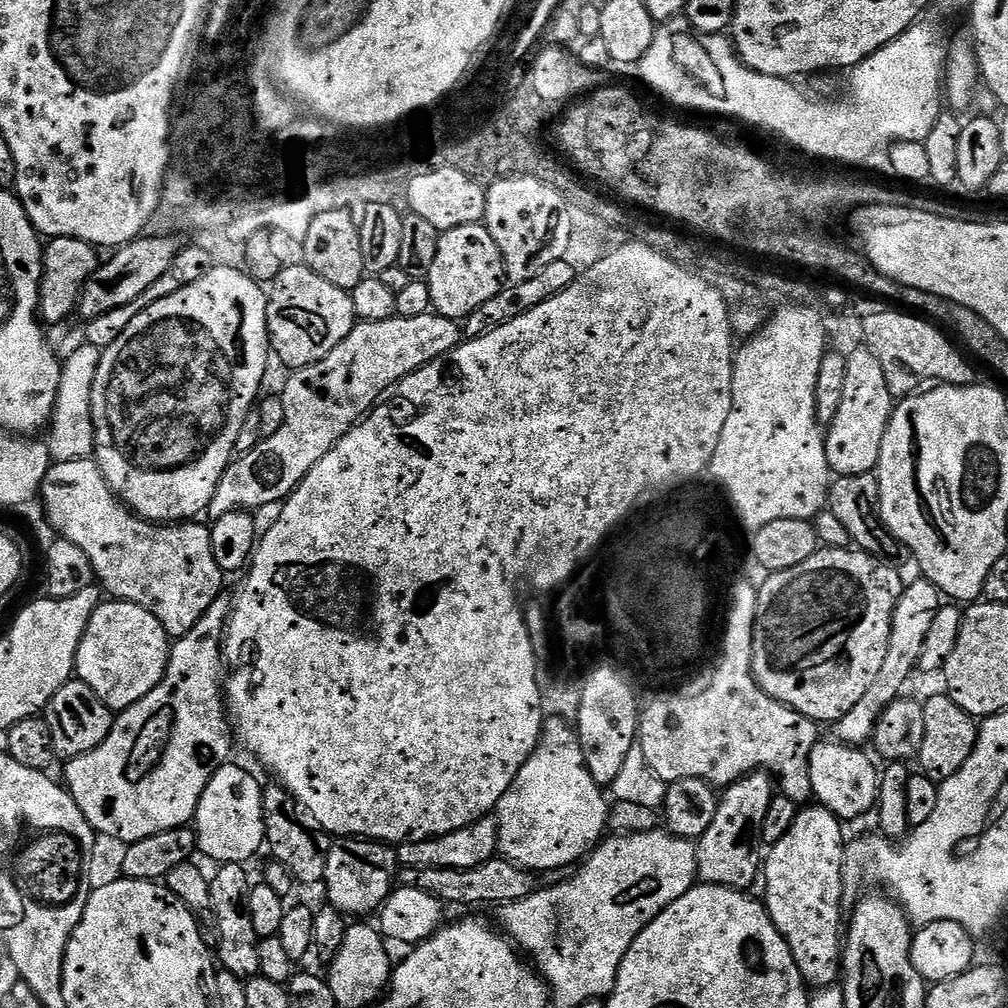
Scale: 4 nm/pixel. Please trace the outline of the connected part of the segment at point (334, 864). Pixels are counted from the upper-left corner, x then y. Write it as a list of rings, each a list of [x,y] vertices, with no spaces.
[[[344,838],[333,843],[329,851],[329,861],[326,862],[323,887],[328,887],[327,903],[344,913],[348,918],[364,918],[367,912],[375,913],[384,905],[390,893],[394,891],[394,885],[398,880],[398,861],[395,851],[389,845],[374,840],[363,838]]]

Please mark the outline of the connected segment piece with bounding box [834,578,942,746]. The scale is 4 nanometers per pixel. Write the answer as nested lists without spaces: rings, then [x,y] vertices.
[[[916,578],[913,584],[911,581],[911,583],[905,587],[903,594],[898,598],[898,606],[894,610],[890,646],[886,650],[886,662],[882,662],[882,670],[878,674],[874,686],[870,686],[870,690],[866,690],[866,694],[859,700],[858,706],[854,706],[854,710],[847,712],[841,720],[835,721],[834,728],[836,728],[836,733],[834,733],[834,736],[839,743],[849,746],[864,746],[871,741],[874,730],[878,726],[878,722],[882,718],[884,711],[886,711],[892,703],[905,695],[904,687],[907,686],[908,679],[914,674],[917,675],[920,659],[922,658],[922,646],[926,642],[926,634],[930,634],[930,626],[934,622],[934,614],[938,614],[938,610],[941,606],[942,594],[929,580]]]

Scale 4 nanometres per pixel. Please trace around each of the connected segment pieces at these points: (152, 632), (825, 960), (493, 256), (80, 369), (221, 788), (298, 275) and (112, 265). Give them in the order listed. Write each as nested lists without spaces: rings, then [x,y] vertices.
[[[112,598],[94,610],[78,646],[74,672],[102,698],[106,707],[119,714],[134,706],[134,702],[142,702],[142,698],[158,686],[168,668],[169,651],[168,631],[154,614],[137,604]]]
[[[819,806],[801,807],[794,818],[794,826],[790,826],[782,842],[773,844],[767,849],[766,859],[762,864],[762,885],[764,884],[765,888],[762,903],[768,909],[778,934],[786,938],[790,946],[790,954],[794,954],[794,962],[798,962],[798,970],[802,974],[805,985],[812,990],[833,987],[842,976],[842,925],[846,920],[844,828],[842,821],[830,810]]]
[[[483,223],[458,226],[441,235],[438,242],[438,255],[434,258],[434,266],[430,266],[426,283],[430,286],[433,309],[441,316],[457,322],[463,321],[474,310],[478,310],[478,306],[482,306],[482,302],[490,302],[490,298],[494,298],[494,294],[498,294],[506,287],[502,250],[498,250],[498,242],[494,242],[494,238],[490,238],[488,229],[484,227]]]
[[[87,342],[80,345],[62,360],[60,370],[60,388],[56,395],[56,406],[52,411],[50,429],[52,433],[46,436],[51,459],[57,464],[62,462],[74,462],[75,460],[87,460],[96,451],[96,431],[94,430],[94,418],[92,417],[92,395],[94,394],[94,374],[98,374],[98,362],[102,349]]]
[[[229,762],[216,769],[216,773],[210,778],[206,790],[202,790],[202,798],[196,807],[194,817],[194,831],[196,834],[196,846],[199,855],[209,856],[221,864],[249,863],[251,856],[256,856],[265,847],[263,792],[261,782],[255,780],[244,768],[239,768],[235,762]]]
[[[300,262],[282,268],[271,282],[267,298],[270,348],[288,370],[310,368],[326,358],[358,323],[351,295],[338,286],[330,286],[326,278]]]
[[[147,234],[141,236],[139,240],[132,240],[129,244],[123,244],[111,255],[113,256],[111,260],[101,263],[95,274],[84,284],[84,289],[80,293],[80,301],[77,304],[79,316],[81,315],[84,320],[101,317],[102,314],[109,313],[110,310],[116,310],[119,306],[126,306],[127,303],[134,301],[139,294],[148,290],[154,282],[166,274],[166,270],[173,264],[181,247],[181,241],[175,236],[149,236]]]

